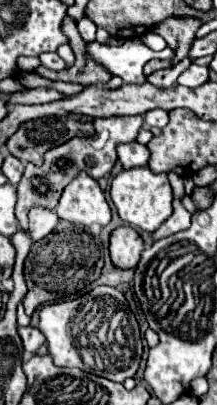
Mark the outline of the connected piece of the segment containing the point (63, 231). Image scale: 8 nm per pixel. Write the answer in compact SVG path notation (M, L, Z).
M60 220L54 232L32 244L32 250L26 258L24 276L28 284L28 294L22 302L26 314L32 316L34 310L46 302L78 298L84 292L84 288L90 286L100 276L102 266L104 260L102 260L100 236L94 234L92 228Z

